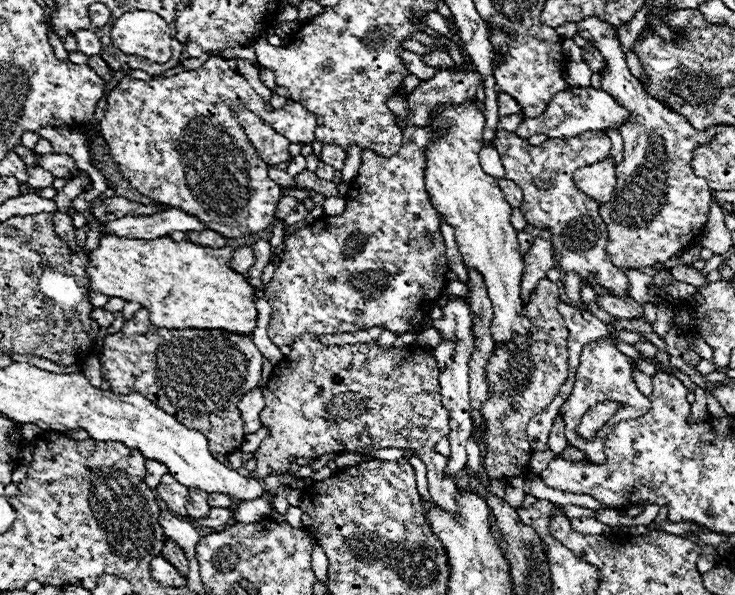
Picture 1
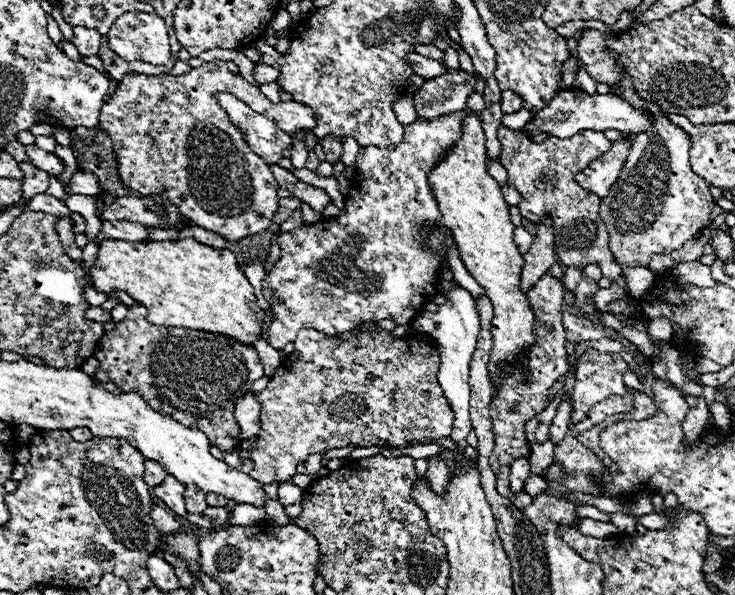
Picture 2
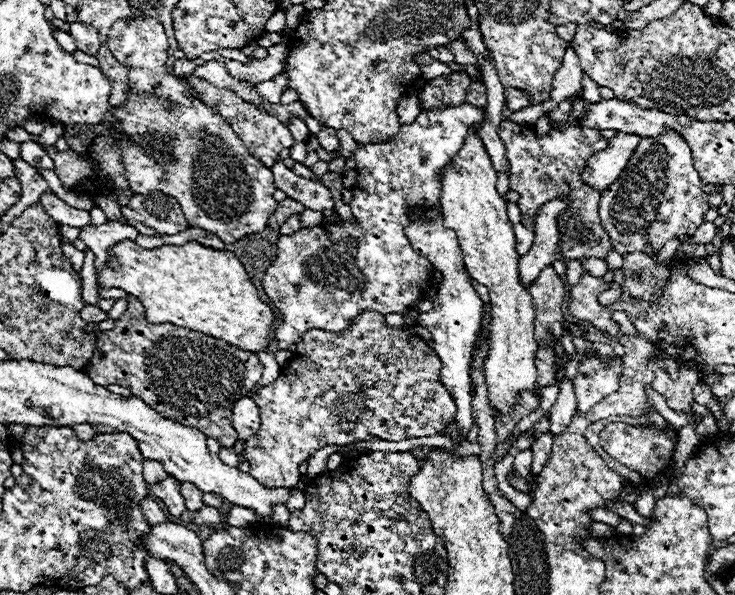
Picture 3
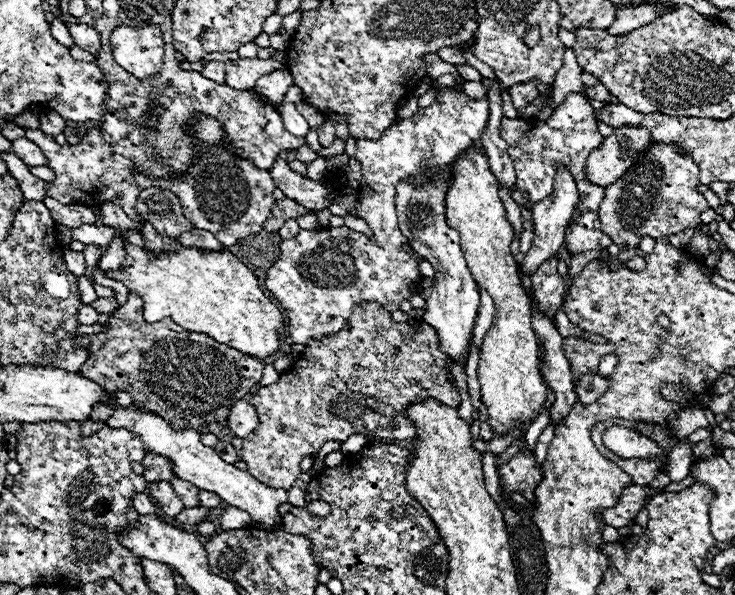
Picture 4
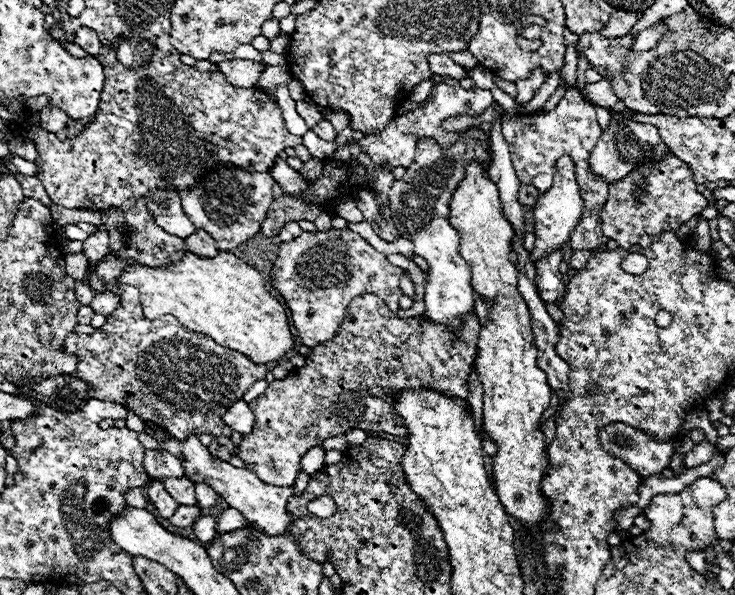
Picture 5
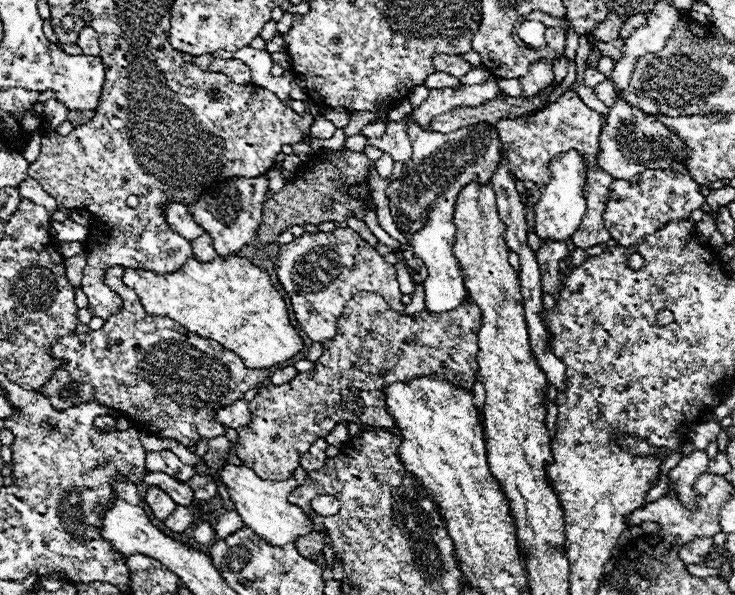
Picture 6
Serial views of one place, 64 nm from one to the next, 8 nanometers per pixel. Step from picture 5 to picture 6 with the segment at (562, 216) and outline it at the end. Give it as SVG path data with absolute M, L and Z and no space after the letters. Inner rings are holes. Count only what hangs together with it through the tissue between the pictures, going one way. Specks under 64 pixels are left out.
M568 150L560 156L554 156L548 164L548 170L552 178L548 184L540 188L540 200L534 204L534 214L536 214L534 230L544 240L566 240L582 224L586 212L586 198L584 198L586 164L578 150Z

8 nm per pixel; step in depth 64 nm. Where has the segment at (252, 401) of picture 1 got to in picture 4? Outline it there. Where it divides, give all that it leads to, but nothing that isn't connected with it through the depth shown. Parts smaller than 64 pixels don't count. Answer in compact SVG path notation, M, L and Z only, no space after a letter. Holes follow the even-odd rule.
M238 400L228 414L228 426L232 428L232 432L240 438L248 436L250 432L256 430L258 418L256 418L256 410L252 410L252 404L246 400Z

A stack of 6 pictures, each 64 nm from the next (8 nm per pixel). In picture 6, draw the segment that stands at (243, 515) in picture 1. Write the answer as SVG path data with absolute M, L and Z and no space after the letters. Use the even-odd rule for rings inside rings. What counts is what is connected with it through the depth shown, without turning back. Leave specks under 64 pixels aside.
M226 512L226 514L222 514L222 516L216 520L216 524L214 524L216 540L224 540L226 536L234 534L234 532L240 530L240 528L244 528L240 516L238 516L236 512Z

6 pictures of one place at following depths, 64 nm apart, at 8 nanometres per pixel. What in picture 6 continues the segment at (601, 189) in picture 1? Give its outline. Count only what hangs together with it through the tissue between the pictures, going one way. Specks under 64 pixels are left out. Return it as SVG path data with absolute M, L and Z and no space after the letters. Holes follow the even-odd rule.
M616 100L616 104L610 108L600 136L600 150L602 152L598 156L598 164L600 168L606 168L606 172L614 178L630 178L648 168L670 168L672 162L686 164L688 156L686 144L668 126L664 126L658 116L644 114L638 108L626 104L624 100Z

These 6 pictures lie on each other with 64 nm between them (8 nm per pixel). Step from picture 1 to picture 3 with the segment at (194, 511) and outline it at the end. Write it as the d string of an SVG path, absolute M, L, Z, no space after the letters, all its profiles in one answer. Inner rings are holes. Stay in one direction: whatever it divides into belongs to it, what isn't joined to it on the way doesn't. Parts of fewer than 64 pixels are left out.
M180 484L180 494L184 496L184 504L186 504L186 510L200 510L204 504L202 504L202 492L194 486L194 484Z

